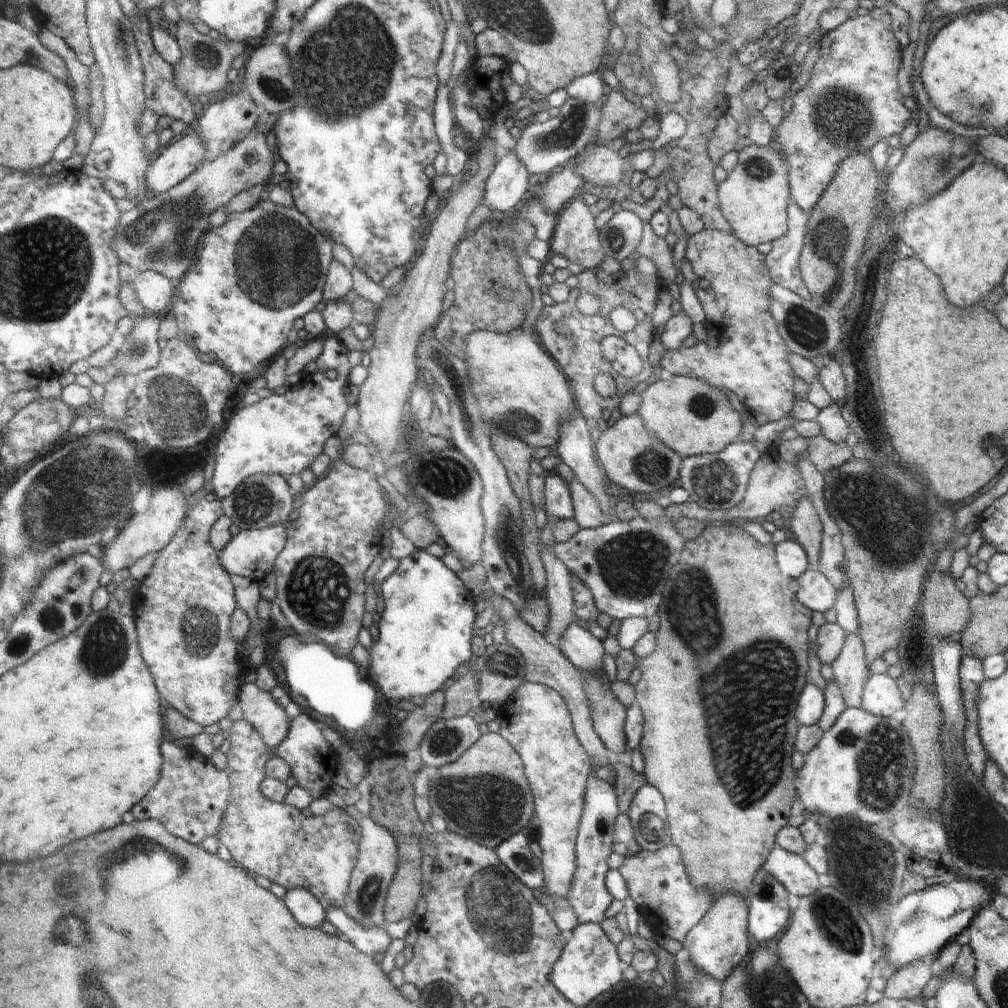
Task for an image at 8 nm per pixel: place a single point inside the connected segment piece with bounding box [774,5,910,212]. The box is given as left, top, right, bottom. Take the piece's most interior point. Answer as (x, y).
(851, 101)

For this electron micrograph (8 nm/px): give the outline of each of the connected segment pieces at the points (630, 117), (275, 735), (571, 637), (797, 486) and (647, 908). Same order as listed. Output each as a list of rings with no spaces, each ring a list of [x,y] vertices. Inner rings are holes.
[[[615,88],[601,102],[601,117],[597,136],[592,145],[606,145],[614,138],[623,136],[634,128],[638,128],[644,120],[644,109],[628,102],[621,91]]]
[[[244,682],[241,686],[238,716],[252,725],[272,753],[287,738],[291,728],[288,708],[270,693],[260,691],[254,683]]]
[[[570,623],[558,640],[563,655],[584,674],[590,674],[602,666],[603,644],[578,623]]]
[[[774,444],[762,453],[760,460],[755,464],[749,476],[749,483],[740,504],[733,506],[730,510],[713,511],[702,508],[697,502],[688,500],[684,504],[673,504],[666,508],[667,513],[673,517],[688,517],[707,523],[714,522],[736,522],[741,523],[747,520],[761,522],[771,512],[780,512],[782,520],[787,524],[792,516],[793,509],[807,498],[807,489],[804,479],[800,473],[800,468],[796,463],[786,462],[779,457],[779,453]]]
[[[674,844],[657,851],[642,849],[625,856],[617,870],[624,877],[640,916],[652,926],[657,937],[668,936],[682,943],[688,931],[700,922],[716,899],[706,887],[692,886],[683,853]]]

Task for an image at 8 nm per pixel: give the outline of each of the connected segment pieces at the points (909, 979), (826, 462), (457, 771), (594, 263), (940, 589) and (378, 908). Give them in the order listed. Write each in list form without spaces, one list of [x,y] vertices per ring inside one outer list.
[[[917,961],[898,969],[888,980],[884,996],[891,999],[918,999],[930,980],[930,963]]]
[[[822,434],[809,440],[807,459],[816,466],[821,474],[841,467],[845,462],[852,458],[852,447],[843,441],[842,443],[833,443]]]
[[[500,732],[481,734],[458,760],[438,767],[429,780],[433,814],[446,822],[446,830],[495,850],[507,838],[528,831],[535,814],[535,797],[524,776],[520,755]]]
[[[580,197],[570,200],[558,214],[550,242],[552,254],[565,256],[586,270],[598,268],[605,257],[594,224],[596,216],[588,208]]]
[[[932,568],[924,581],[924,600],[920,614],[925,632],[930,638],[961,634],[971,620],[969,599],[954,585],[948,571],[943,573]]]
[[[364,815],[358,816],[358,821],[361,826],[362,844],[359,846],[358,862],[355,864],[354,870],[351,870],[352,892],[348,892],[343,909],[360,926],[380,927],[388,924],[383,912],[388,886],[393,881],[394,873],[398,868],[397,844],[386,826],[380,826]]]

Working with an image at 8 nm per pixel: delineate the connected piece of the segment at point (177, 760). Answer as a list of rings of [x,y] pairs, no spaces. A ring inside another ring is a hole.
[[[168,737],[164,742],[163,778],[152,792],[134,808],[140,820],[156,819],[165,824],[177,837],[200,845],[213,836],[219,836],[223,818],[231,801],[231,775],[218,770],[211,759],[193,746],[178,746]]]

